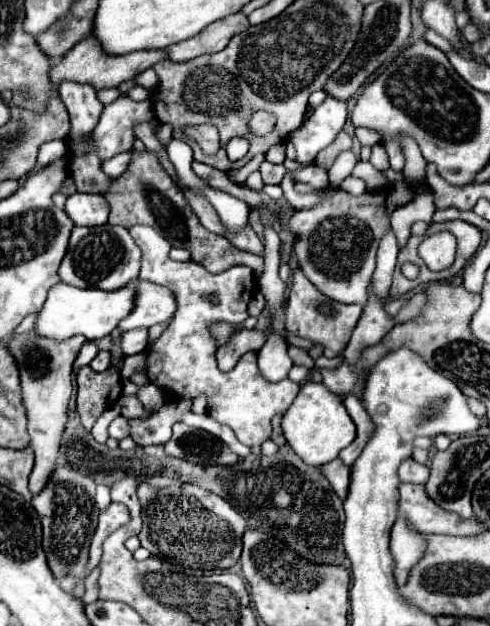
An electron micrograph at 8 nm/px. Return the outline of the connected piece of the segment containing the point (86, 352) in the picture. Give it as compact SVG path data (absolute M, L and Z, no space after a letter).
M86 341L86 343L82 345L76 361L74 361L74 373L78 373L78 367L90 365L90 361L92 361L96 355L98 355L98 345L96 345L96 341Z

